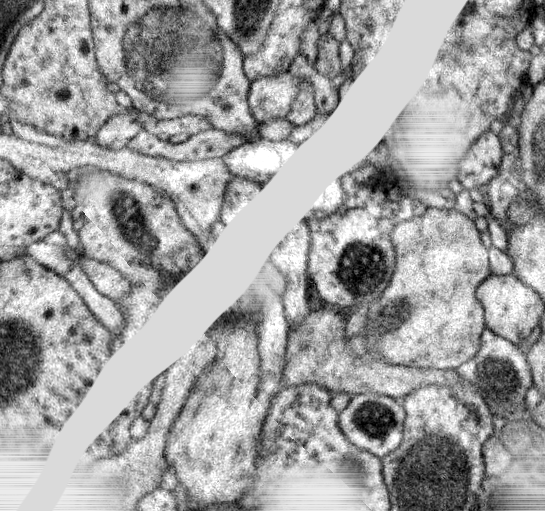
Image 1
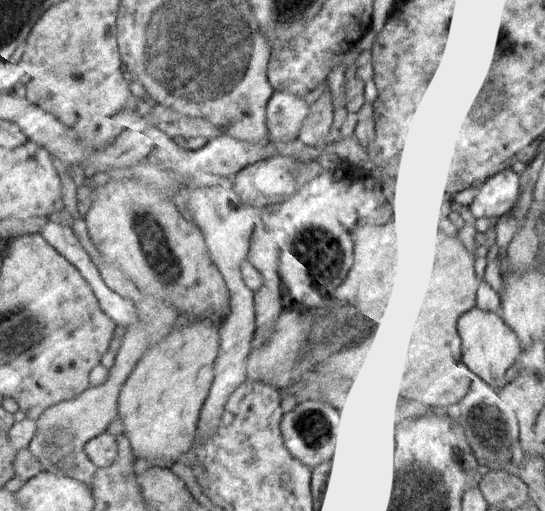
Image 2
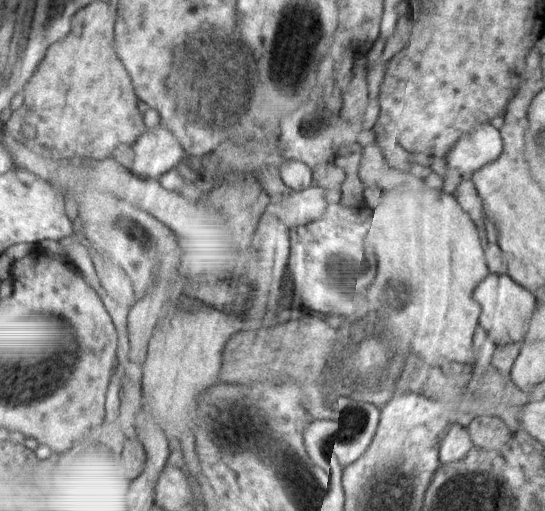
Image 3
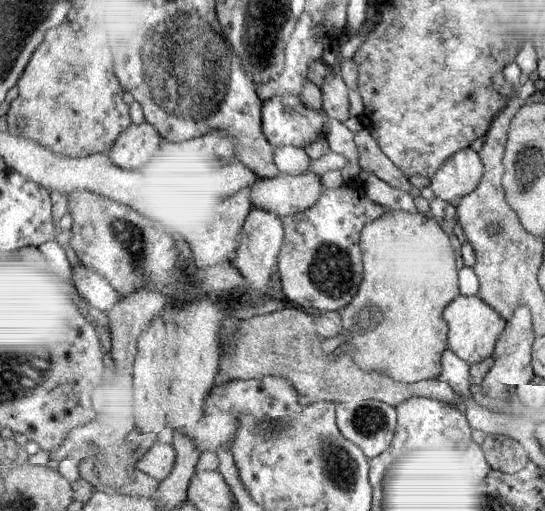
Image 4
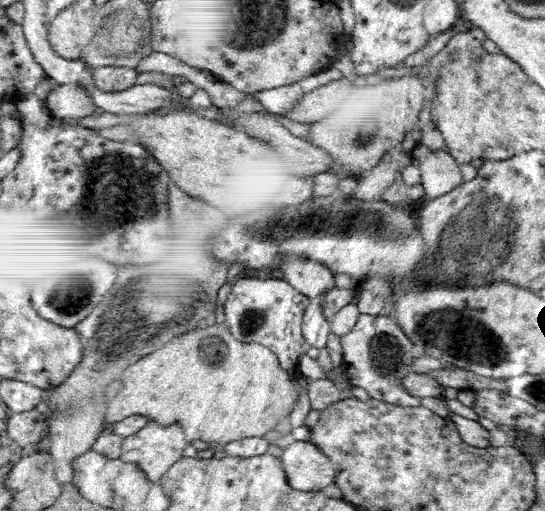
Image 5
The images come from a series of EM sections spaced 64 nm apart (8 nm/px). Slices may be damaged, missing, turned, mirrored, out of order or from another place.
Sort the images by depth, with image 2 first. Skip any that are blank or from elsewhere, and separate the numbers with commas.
2, 1, 4, 3, 5

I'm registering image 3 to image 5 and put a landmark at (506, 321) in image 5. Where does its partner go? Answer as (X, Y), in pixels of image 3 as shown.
(267, 12)

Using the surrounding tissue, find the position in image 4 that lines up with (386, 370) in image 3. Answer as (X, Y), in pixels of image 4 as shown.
(363, 381)

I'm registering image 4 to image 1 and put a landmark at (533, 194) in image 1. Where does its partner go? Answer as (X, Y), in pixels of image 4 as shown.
(509, 211)

